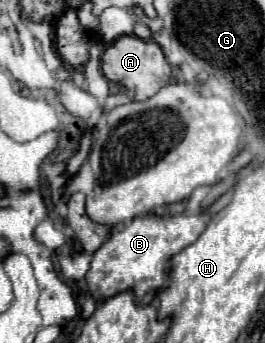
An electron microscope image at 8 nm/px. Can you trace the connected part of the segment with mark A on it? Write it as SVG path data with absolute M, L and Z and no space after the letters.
M122 35L114 39L104 55L102 55L102 71L106 79L118 81L126 87L126 93L134 101L144 101L158 93L160 87L164 87L172 77L172 67L168 65L162 49L152 39L140 39L136 35Z

